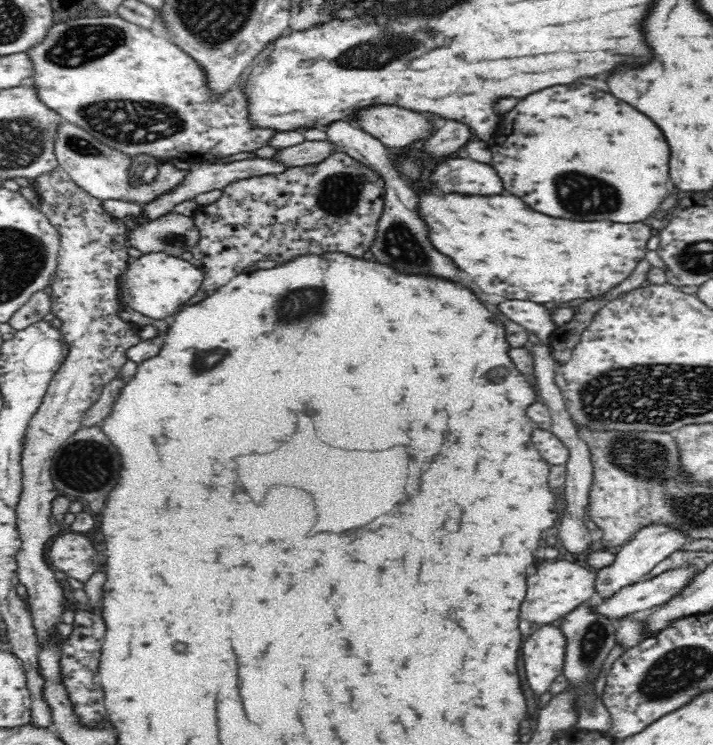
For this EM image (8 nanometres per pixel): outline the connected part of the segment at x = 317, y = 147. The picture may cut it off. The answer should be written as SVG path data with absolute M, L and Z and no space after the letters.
M318 140L318 142L302 142L290 148L280 150L280 154L274 156L274 161L282 163L287 168L294 166L306 166L306 164L318 164L334 154L336 144L330 140Z

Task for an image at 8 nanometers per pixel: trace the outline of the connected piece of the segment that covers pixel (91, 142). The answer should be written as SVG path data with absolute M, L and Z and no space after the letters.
M64 120L55 122L55 124L57 125L55 156L59 168L64 170L80 189L94 198L102 201L112 198L112 200L123 200L142 205L180 186L184 176L187 175L187 170L176 169L170 160L164 160L156 164L158 173L152 182L140 180L138 185L131 184L128 179L130 178L130 166L134 160L130 159L128 155L106 146L104 142L100 142L89 132L71 122Z

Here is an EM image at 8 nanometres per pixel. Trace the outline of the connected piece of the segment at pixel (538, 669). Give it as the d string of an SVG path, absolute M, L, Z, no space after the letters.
M542 626L524 640L524 674L534 694L544 694L557 676L563 673L566 638L558 627Z

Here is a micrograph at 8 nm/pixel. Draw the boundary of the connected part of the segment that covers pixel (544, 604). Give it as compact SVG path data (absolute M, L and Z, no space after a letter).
M567 560L560 562L546 562L538 566L538 572L528 578L528 594L520 608L520 618L530 622L550 622L564 617L584 602L597 599L595 587L596 572L590 572L578 564Z

